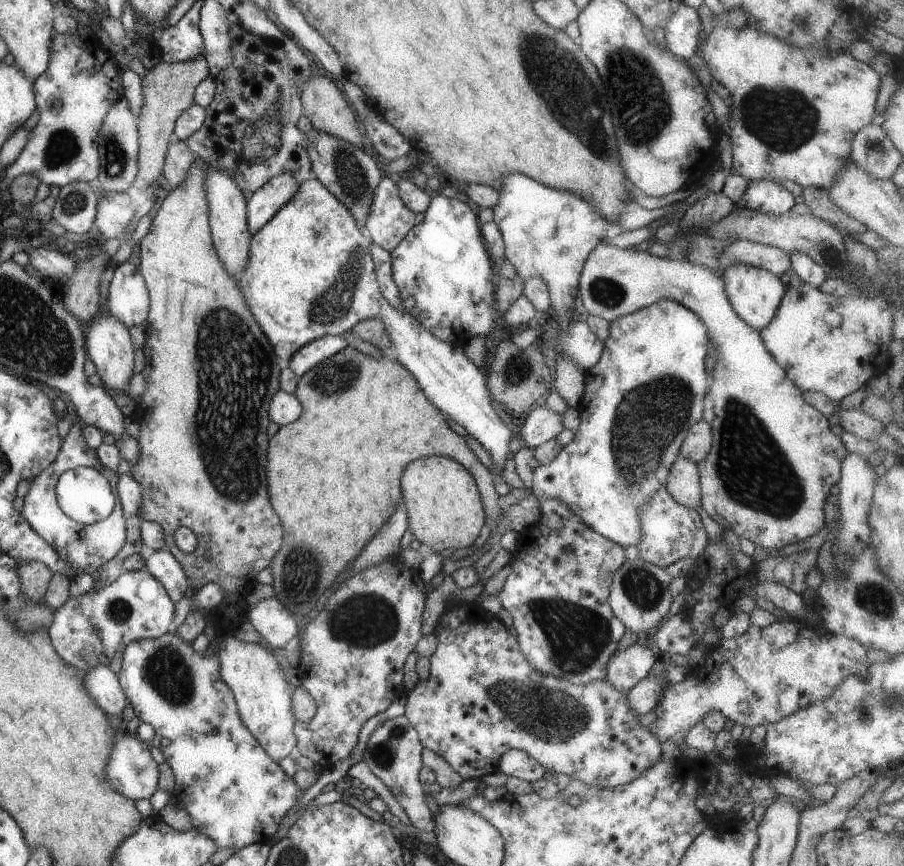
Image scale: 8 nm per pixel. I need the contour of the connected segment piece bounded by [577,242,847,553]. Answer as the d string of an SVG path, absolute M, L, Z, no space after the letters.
M597 244L587 255L578 278L578 309L581 316L599 316L608 323L618 316L635 312L661 299L673 300L694 312L706 326L708 339L715 350L715 364L706 396L711 398L714 417L710 424L711 446L697 465L700 502L703 510L723 532L731 531L746 538L754 546L776 553L789 543L802 543L825 523L823 504L829 488L839 482L840 466L847 453L839 437L831 433L830 418L805 403L801 389L781 370L761 340L759 331L748 327L739 318L725 294L721 275L709 268L691 264L682 258L659 258L647 251L631 251Z

